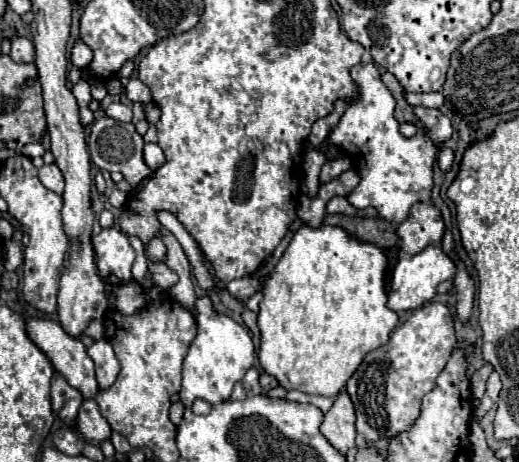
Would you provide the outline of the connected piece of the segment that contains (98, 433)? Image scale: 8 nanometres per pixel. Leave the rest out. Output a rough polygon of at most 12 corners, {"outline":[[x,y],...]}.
{"outline":[[86,399],[78,411],[78,429],[94,445],[112,433],[98,403]]}

